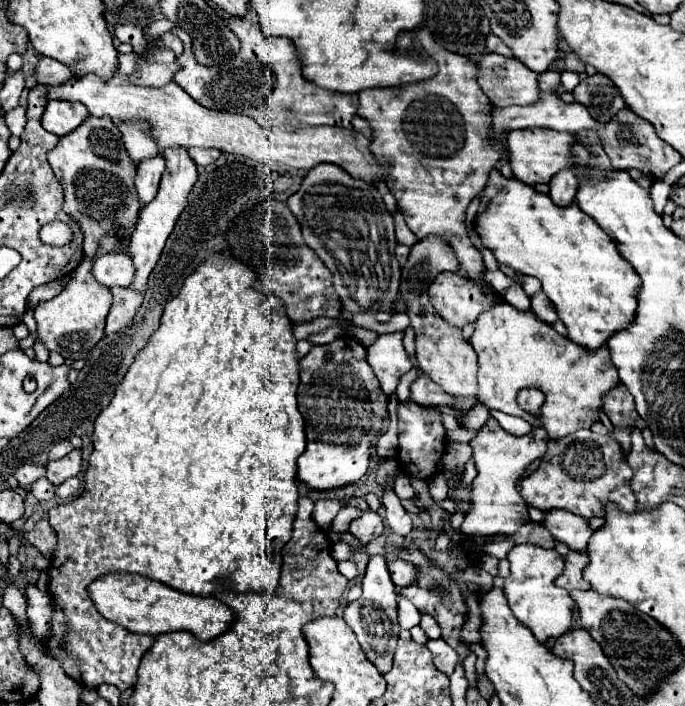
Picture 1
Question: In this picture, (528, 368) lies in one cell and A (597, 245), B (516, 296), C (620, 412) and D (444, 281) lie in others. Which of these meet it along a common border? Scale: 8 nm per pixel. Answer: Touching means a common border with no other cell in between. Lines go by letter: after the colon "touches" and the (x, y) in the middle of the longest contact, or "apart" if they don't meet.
A: touches (583, 346)
B: touches (513, 305)
C: touches (606, 393)
D: touches (484, 311)

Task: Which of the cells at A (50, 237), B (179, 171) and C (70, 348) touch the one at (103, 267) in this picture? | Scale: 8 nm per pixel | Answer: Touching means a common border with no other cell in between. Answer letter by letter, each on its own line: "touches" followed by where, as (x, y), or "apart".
A: apart
B: touches (133, 265)
C: touches (95, 276)

